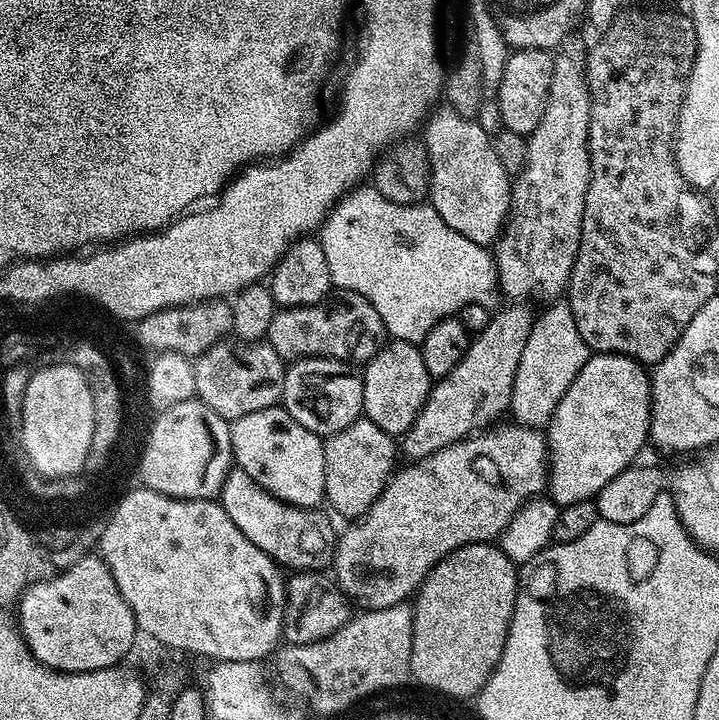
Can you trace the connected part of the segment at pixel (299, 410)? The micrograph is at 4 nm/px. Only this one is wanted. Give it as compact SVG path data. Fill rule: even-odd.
M311 356L305 360L291 361L284 374L282 406L288 411L290 418L294 418L294 422L306 426L306 430L314 435L321 438L333 436L338 434L338 430L346 430L346 426L361 419L364 410L364 377L345 361L332 360L329 356Z

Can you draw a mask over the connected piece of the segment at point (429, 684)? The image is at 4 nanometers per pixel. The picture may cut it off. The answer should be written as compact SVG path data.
M492 542L463 544L449 556L444 556L420 583L412 604L412 653L408 671L432 692L464 700L479 696L485 682L502 658L510 622L516 605L516 592L522 587L518 564L510 559L500 546Z

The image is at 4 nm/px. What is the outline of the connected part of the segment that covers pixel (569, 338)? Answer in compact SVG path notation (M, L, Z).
M554 302L545 308L548 309L541 316L539 313L535 317L530 338L526 338L510 405L510 416L515 423L538 429L543 429L550 422L558 402L562 402L562 394L570 390L570 382L574 382L578 370L582 370L590 355L582 334L578 334L578 326L568 303Z

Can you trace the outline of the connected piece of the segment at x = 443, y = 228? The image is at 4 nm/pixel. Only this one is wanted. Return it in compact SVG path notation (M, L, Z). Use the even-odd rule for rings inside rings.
M357 186L353 188L328 213L327 220L324 221L322 227L319 229L318 239L322 246L322 254L326 254L326 266L330 266L330 278L333 285L341 292L362 294L362 298L366 298L366 302L370 302L370 306L374 306L374 310L378 310L378 318L382 318L384 331L391 339L405 340L411 344L419 344L421 340L426 338L426 334L430 334L430 330L435 324L440 320L446 319L448 316L456 316L462 310L462 306L470 306L471 304L491 305L493 303L492 295L497 295L498 292L496 262L493 253L485 245L478 242L470 242L470 238L466 238L466 234L458 234L458 230L450 230L450 226L446 226L446 222L442 222L438 210L434 210L431 203L395 204L387 200L375 186L364 187Z

